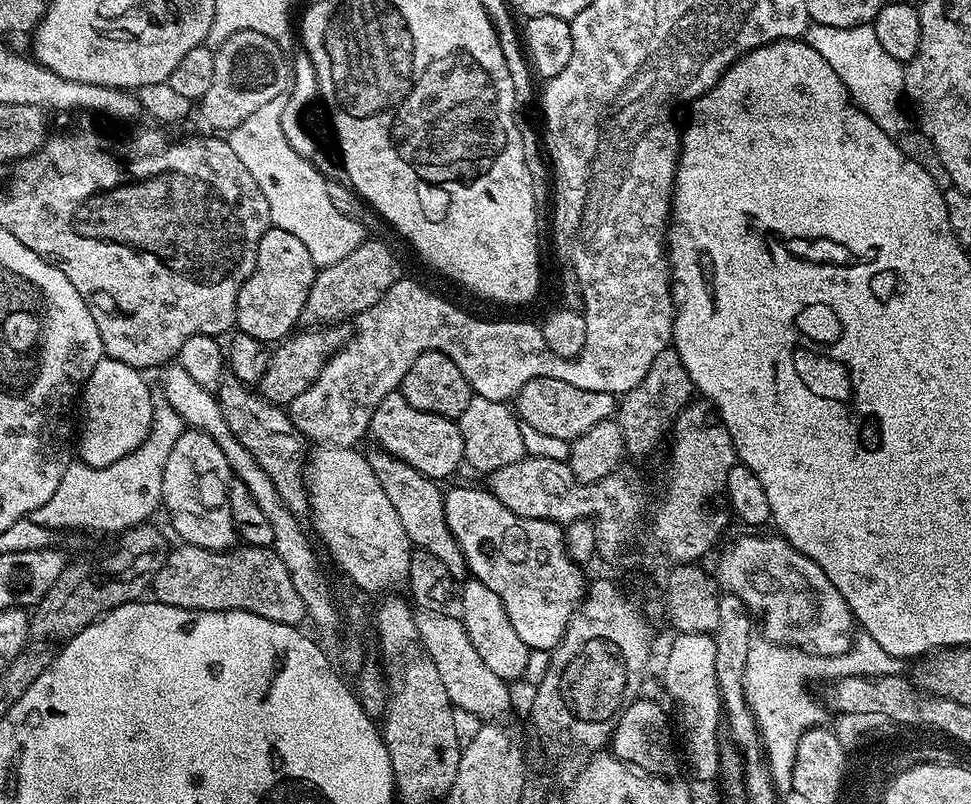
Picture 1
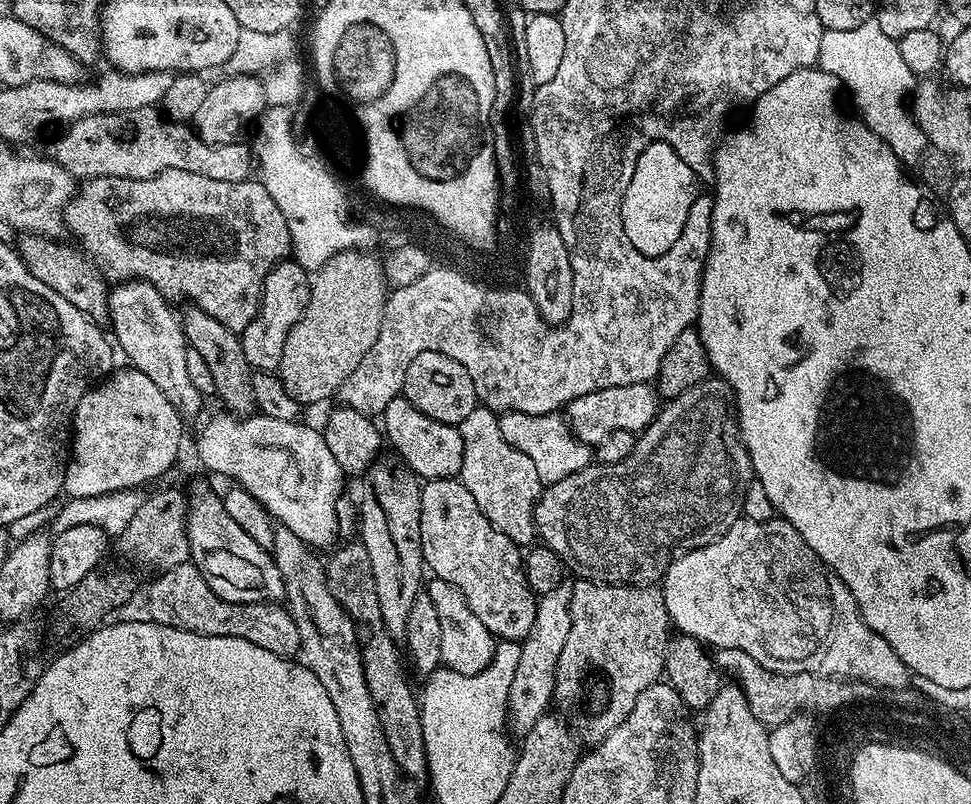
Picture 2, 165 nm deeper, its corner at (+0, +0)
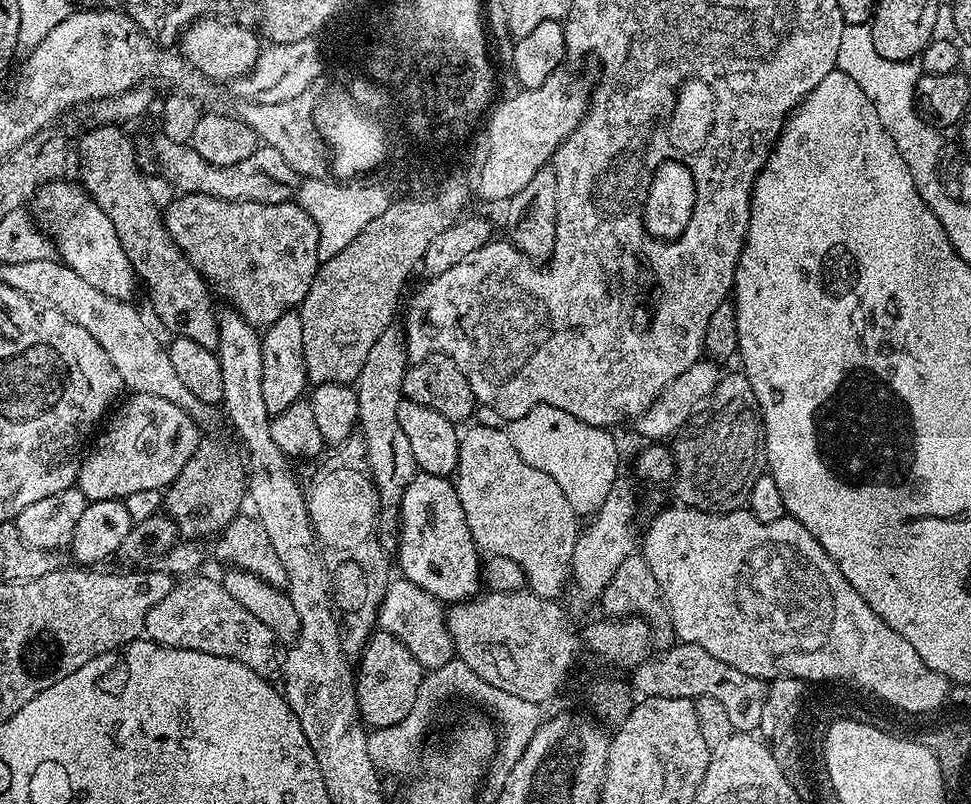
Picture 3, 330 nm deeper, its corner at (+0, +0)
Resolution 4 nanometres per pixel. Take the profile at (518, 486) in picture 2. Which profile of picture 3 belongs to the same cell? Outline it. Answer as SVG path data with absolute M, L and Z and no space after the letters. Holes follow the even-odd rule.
M472 422L465 428L468 429L463 429L463 431L460 432L458 466L454 473L454 483L458 498L462 502L462 514L466 514L466 526L470 526L470 534L474 538L477 548L480 549L481 553L487 554L488 556L501 555L505 558L512 558L524 571L527 587L531 589L531 591L536 592L540 596L545 596L547 600L556 600L557 597L559 597L559 592L563 590L564 584L566 588L570 580L574 542L578 535L578 527L576 528L578 513L570 506L570 502L566 502L566 494L562 494L558 482L554 482L554 478L550 478L550 474L542 474L542 470L534 470L534 466L530 466L527 462L522 462L518 450L514 450L514 442L510 442L508 433L503 427L491 428L490 426L482 426L481 424Z

